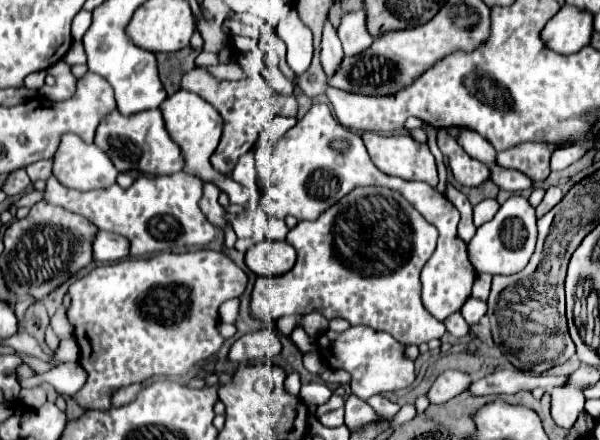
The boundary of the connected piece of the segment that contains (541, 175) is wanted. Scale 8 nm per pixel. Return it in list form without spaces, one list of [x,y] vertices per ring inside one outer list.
[[[543,142],[517,144],[515,148],[497,152],[495,160],[501,168],[519,170],[533,182],[541,182],[549,176],[551,154],[563,146],[571,146],[571,142],[567,142],[567,144],[543,144]]]

